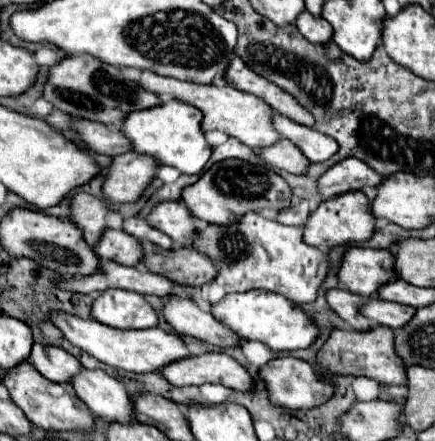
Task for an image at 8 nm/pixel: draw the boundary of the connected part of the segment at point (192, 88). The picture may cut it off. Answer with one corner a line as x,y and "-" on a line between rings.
141,71
141,81
139,85
155,95
175,95
179,101
185,101
189,105
195,105
197,109
203,111
205,119
203,119
203,131
208,143
211,146
220,145
230,137
239,139
241,143
245,143
251,149
261,149
261,147
269,147
275,145
277,141
281,141
283,137
273,129
273,115
275,109
271,109
265,101
261,101
259,97
253,97
251,93
243,93
227,83
217,83
217,85
199,85
199,83
191,83
191,81
179,81
173,77
161,77
155,75
151,71

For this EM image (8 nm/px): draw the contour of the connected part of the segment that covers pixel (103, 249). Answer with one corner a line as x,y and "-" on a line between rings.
107,229
95,251
103,261
117,261
125,267
137,267
143,257
141,241
123,229

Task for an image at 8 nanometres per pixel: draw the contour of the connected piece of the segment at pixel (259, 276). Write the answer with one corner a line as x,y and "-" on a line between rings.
247,213
241,223
227,227
205,225
205,229
197,233
193,249
209,255
209,259
215,261
219,269
215,281
223,285
227,293
265,289
281,293
299,305
317,299
317,291
331,267
327,253
303,241
303,227
287,227
259,213

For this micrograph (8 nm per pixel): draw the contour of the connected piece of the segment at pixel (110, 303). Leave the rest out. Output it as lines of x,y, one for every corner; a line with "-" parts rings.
107,289
93,301
93,317
117,329
149,329
157,327
159,317
141,293

